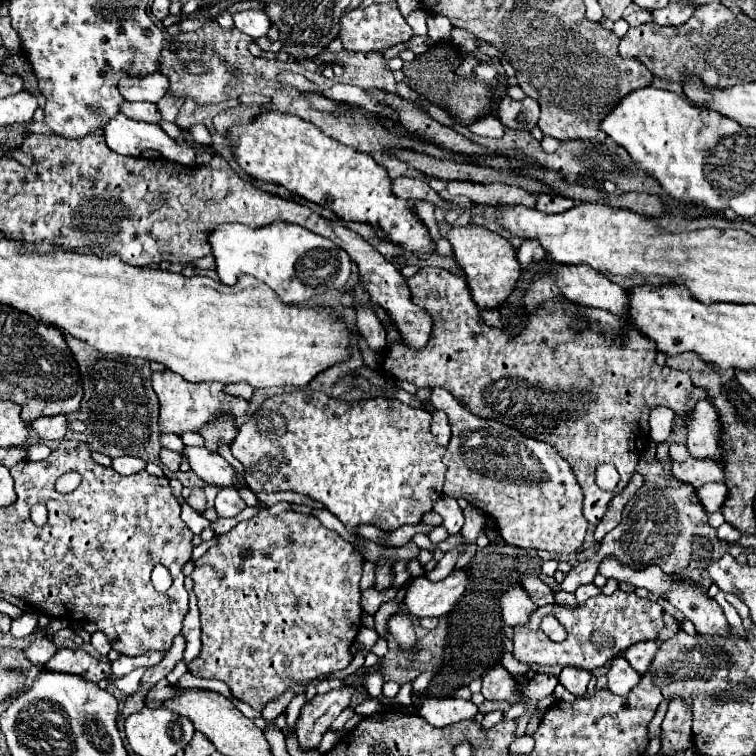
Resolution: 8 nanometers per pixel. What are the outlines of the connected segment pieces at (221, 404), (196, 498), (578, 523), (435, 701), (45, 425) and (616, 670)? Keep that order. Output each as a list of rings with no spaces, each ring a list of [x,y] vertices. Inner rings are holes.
[[[155,372],[151,378],[153,390],[159,398],[159,428],[161,434],[185,434],[185,432],[199,432],[205,424],[209,424],[211,420],[219,418],[219,416],[227,416],[233,418],[235,422],[245,418],[249,414],[249,400],[231,396],[225,392],[223,384],[215,384],[215,382],[187,382],[181,376],[177,376],[175,372]]]
[[[193,488],[191,496],[187,498],[187,504],[189,504],[189,506],[195,510],[195,512],[203,514],[203,512],[207,510],[207,498],[205,498],[203,490],[201,490],[201,488]]]
[[[433,388],[429,402],[431,408],[441,408],[449,416],[451,440],[447,444],[443,462],[447,464],[443,494],[451,498],[465,498],[475,508],[497,520],[499,532],[507,544],[549,552],[575,552],[587,532],[587,520],[581,514],[583,492],[569,468],[569,464],[557,454],[551,444],[523,436],[519,430],[513,430],[497,420],[483,420],[473,416],[463,404],[459,404],[447,390]]]
[[[423,698],[417,706],[419,716],[423,716],[435,728],[443,728],[447,724],[475,718],[479,712],[471,700],[457,700],[457,698]]]
[[[49,416],[49,418],[37,418],[31,422],[33,430],[41,440],[61,440],[67,432],[67,420],[65,416]]]
[[[619,656],[611,660],[611,668],[607,672],[607,678],[609,678],[607,688],[617,696],[627,696],[641,682],[641,676],[643,674],[635,672],[631,664],[623,656]]]

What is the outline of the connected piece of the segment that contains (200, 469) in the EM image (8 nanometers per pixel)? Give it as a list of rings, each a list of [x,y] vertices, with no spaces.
[[[185,446],[181,456],[187,458],[191,470],[205,482],[215,484],[215,486],[233,486],[235,474],[233,468],[227,460],[223,460],[217,452],[211,452],[207,448],[193,448],[193,446]]]

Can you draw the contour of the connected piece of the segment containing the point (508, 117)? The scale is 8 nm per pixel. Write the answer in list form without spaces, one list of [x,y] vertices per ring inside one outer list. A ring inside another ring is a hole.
[[[505,96],[499,104],[499,120],[505,128],[531,132],[539,120],[539,104],[533,98],[515,102],[509,96]]]

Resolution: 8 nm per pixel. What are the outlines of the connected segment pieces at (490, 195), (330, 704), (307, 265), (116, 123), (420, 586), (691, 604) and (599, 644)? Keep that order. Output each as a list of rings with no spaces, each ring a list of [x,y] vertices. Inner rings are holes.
[[[453,180],[447,184],[449,194],[453,196],[467,196],[475,204],[523,204],[527,208],[535,206],[535,196],[525,192],[519,186],[505,186],[505,184],[477,184],[477,182],[461,182]]]
[[[345,684],[337,690],[329,690],[323,696],[315,696],[309,704],[303,706],[301,716],[295,724],[295,732],[301,748],[313,750],[319,746],[321,736],[329,730],[331,722],[349,706],[351,696],[357,692],[353,684]]]
[[[273,222],[259,230],[241,228],[241,224],[223,224],[209,234],[209,242],[223,284],[233,286],[241,274],[249,274],[265,282],[281,302],[293,306],[305,304],[325,290],[341,290],[351,276],[353,262],[343,248],[329,238],[289,222]]]
[[[117,114],[105,126],[105,140],[109,148],[127,156],[139,156],[143,150],[151,148],[161,152],[161,156],[165,156],[167,160],[173,160],[185,166],[191,166],[195,160],[193,146],[187,146],[187,144],[179,146],[163,132],[159,124],[135,122],[125,114]]]
[[[463,570],[451,572],[441,582],[429,582],[425,576],[415,578],[405,590],[405,610],[413,618],[447,614],[467,588],[467,574]]]
[[[677,586],[665,596],[665,600],[669,600],[677,610],[681,610],[685,618],[689,618],[695,624],[699,634],[725,636],[725,632],[729,632],[729,622],[721,606],[713,598],[689,586]]]
[[[617,590],[611,596],[599,594],[589,598],[585,604],[577,608],[563,608],[559,604],[547,604],[537,608],[527,624],[513,628],[513,656],[517,662],[523,664],[537,664],[537,666],[571,666],[581,670],[595,670],[601,668],[605,662],[609,662],[619,652],[627,650],[635,642],[643,640],[655,640],[659,630],[663,628],[663,610],[657,602],[649,598],[639,598],[633,592]],[[545,614],[553,614],[561,620],[561,624],[567,628],[567,640],[563,642],[551,642],[543,630],[539,628],[541,618]]]

